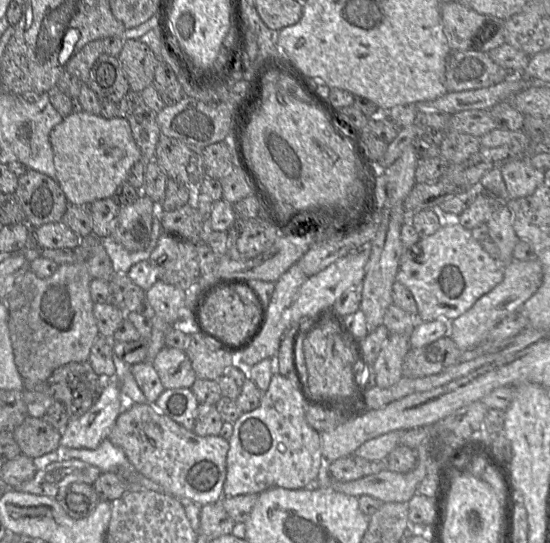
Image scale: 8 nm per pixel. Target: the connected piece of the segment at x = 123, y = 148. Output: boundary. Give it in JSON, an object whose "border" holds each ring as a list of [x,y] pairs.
{"border":[[[84,110],[77,113],[72,112],[51,130],[49,141],[53,150],[56,180],[68,203],[79,206],[89,206],[96,200],[113,197],[117,187],[127,180],[131,167],[142,159],[130,124],[126,118],[122,117],[106,119],[100,114],[91,114]]]}

